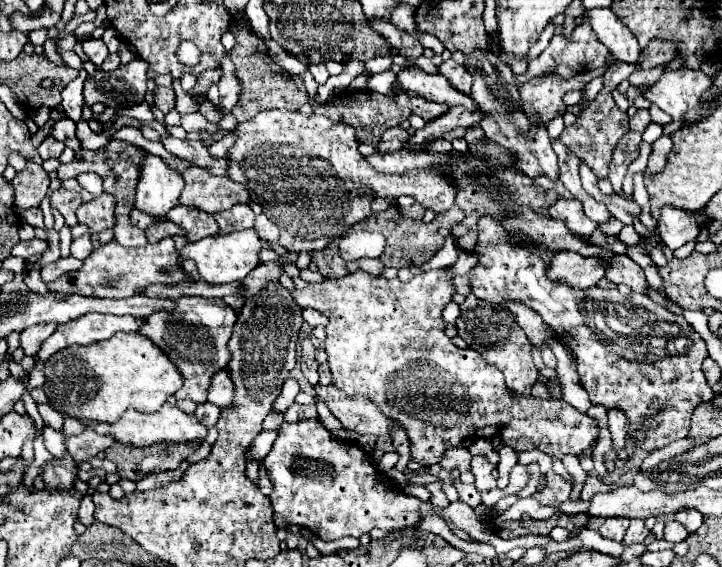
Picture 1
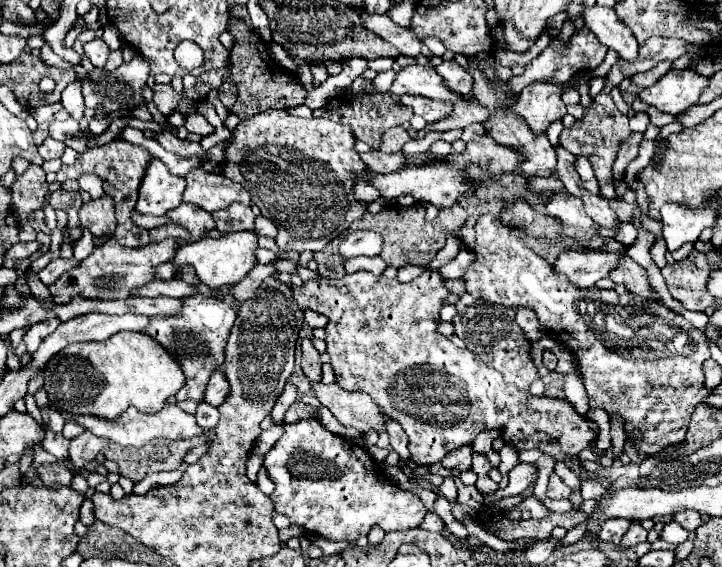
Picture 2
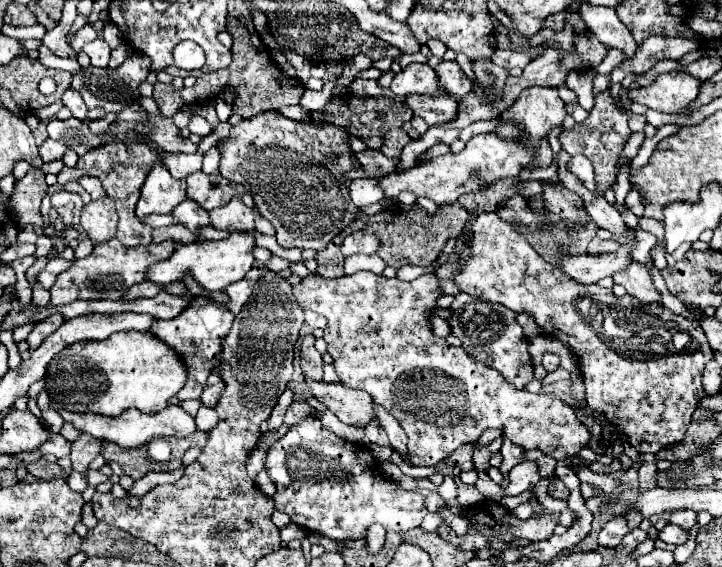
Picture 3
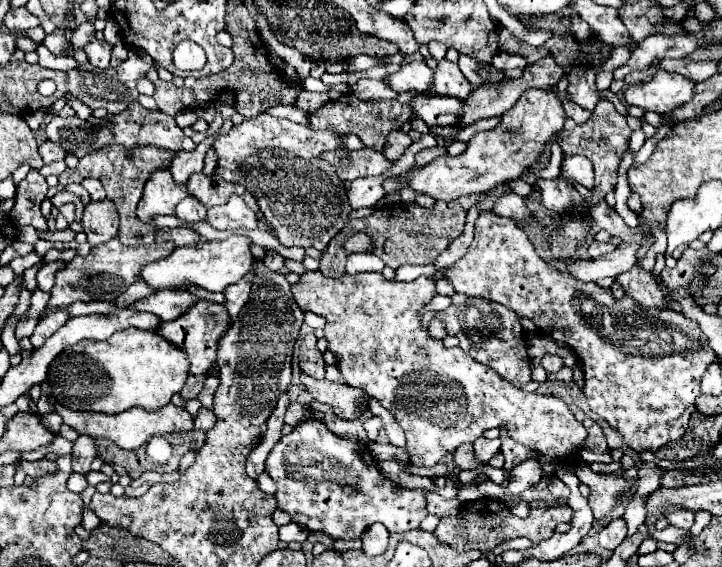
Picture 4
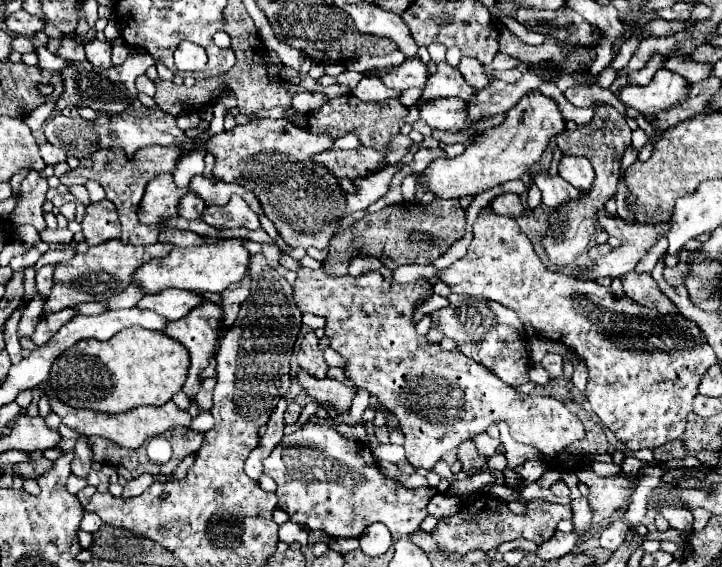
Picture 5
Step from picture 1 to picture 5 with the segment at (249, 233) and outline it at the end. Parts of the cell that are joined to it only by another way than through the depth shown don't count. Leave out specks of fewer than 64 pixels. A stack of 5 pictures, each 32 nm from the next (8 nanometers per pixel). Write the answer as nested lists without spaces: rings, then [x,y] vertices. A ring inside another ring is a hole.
[[[238,238],[222,240],[216,246],[202,244],[202,246],[190,246],[190,248],[172,248],[172,252],[166,258],[156,258],[144,262],[134,274],[132,284],[140,286],[144,294],[158,294],[166,288],[178,288],[178,290],[192,290],[192,292],[224,292],[230,284],[238,282],[246,270],[248,270],[248,258],[250,252],[244,248],[244,244]]]

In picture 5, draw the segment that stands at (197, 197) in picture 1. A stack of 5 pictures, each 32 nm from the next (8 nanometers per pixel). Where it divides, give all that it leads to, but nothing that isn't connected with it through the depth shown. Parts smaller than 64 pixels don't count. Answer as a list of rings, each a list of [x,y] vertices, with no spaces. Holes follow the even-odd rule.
[[[194,176],[188,188],[190,188],[192,192],[200,194],[200,196],[204,198],[206,206],[212,206],[212,204],[224,206],[224,204],[228,204],[228,200],[230,200],[232,194],[238,194],[238,196],[242,196],[242,198],[250,204],[250,208],[252,208],[256,214],[260,214],[260,216],[264,214],[264,210],[262,210],[260,202],[256,200],[256,196],[254,196],[248,188],[244,188],[244,186],[240,186],[240,184],[226,184],[226,182],[220,182],[220,180],[216,180],[216,178]]]

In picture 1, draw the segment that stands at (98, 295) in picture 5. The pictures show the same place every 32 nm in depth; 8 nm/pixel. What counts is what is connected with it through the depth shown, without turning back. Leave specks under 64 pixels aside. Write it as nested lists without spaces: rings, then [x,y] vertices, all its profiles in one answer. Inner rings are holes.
[[[164,238],[156,244],[146,244],[142,248],[124,248],[124,246],[116,244],[116,240],[112,240],[112,242],[96,248],[84,260],[80,270],[62,274],[56,282],[48,284],[48,288],[52,292],[60,292],[64,296],[84,294],[84,296],[92,296],[92,298],[130,298],[136,292],[140,292],[142,288],[146,288],[148,284],[154,284],[154,282],[172,284],[172,282],[184,280],[184,270],[178,266],[176,256],[178,256],[178,252],[174,248],[172,238]],[[162,268],[168,268],[166,276],[160,272]]]

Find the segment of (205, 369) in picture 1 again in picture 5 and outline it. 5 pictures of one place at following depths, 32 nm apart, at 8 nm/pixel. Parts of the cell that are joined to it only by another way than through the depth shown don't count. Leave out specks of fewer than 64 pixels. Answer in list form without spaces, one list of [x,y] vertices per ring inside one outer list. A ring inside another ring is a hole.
[[[206,302],[194,308],[188,316],[168,324],[164,334],[182,342],[190,352],[190,378],[186,380],[182,392],[192,398],[200,388],[200,372],[208,366],[208,360],[216,354],[216,332],[222,322],[222,308]]]

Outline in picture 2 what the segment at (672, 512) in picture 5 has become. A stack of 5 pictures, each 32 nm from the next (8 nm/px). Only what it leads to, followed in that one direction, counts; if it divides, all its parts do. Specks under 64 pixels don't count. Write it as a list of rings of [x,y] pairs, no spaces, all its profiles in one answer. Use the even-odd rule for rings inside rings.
[[[686,510],[686,512],[678,512],[672,516],[674,522],[678,522],[682,528],[686,528],[688,532],[694,532],[700,526],[700,514],[694,510]]]

